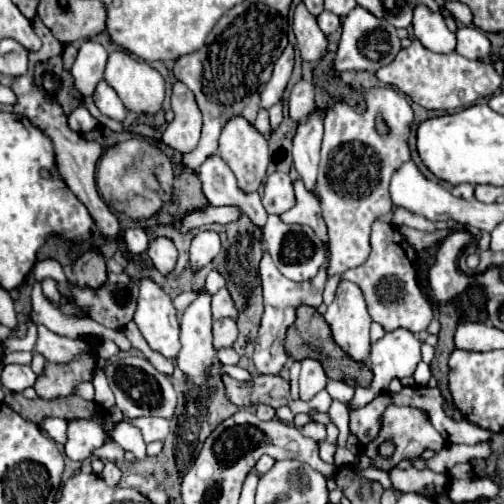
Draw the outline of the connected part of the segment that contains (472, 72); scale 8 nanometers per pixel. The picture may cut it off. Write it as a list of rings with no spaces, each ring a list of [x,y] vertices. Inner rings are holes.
[[[414,39],[408,49],[402,49],[388,67],[380,67],[380,71],[376,71],[376,77],[378,81],[388,83],[408,95],[414,103],[426,109],[442,111],[474,105],[476,99],[494,95],[502,83],[502,77],[496,73],[492,63],[470,61],[458,53],[434,53],[426,49],[418,39]]]

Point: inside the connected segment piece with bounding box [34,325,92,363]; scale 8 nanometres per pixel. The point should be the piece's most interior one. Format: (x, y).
(56, 349)

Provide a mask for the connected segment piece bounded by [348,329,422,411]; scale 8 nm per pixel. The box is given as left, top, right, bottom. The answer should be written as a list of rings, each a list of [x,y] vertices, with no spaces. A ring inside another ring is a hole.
[[[396,329],[396,331],[390,331],[386,333],[380,341],[376,341],[372,345],[372,353],[370,353],[370,365],[372,365],[372,371],[374,371],[374,379],[370,383],[370,387],[364,387],[360,389],[360,393],[354,391],[354,397],[350,399],[348,403],[348,409],[356,409],[356,407],[364,407],[366,403],[370,403],[378,393],[382,393],[386,389],[386,385],[390,383],[390,379],[402,379],[402,377],[410,377],[414,375],[414,369],[416,365],[420,363],[420,341],[408,331],[408,329]]]

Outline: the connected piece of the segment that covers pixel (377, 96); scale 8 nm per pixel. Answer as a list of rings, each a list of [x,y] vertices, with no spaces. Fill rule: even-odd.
[[[392,87],[370,89],[366,93],[364,113],[356,113],[346,103],[336,103],[328,109],[324,117],[324,141],[316,193],[322,205],[322,217],[328,225],[330,277],[358,267],[368,259],[370,227],[378,217],[392,211],[388,195],[390,177],[402,163],[410,161],[406,139],[412,117],[408,101]],[[380,113],[388,133],[378,133],[376,129],[376,117]]]

